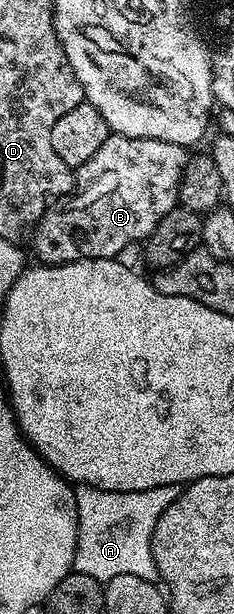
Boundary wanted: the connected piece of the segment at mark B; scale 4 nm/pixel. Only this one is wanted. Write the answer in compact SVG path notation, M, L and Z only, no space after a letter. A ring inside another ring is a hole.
M110 133L109 138L103 140L103 148L99 148L99 152L79 168L89 183L82 190L80 187L54 202L32 231L36 261L46 266L58 266L88 258L117 258L128 246L144 243L159 220L179 205L181 177L190 157L190 151L179 144Z

